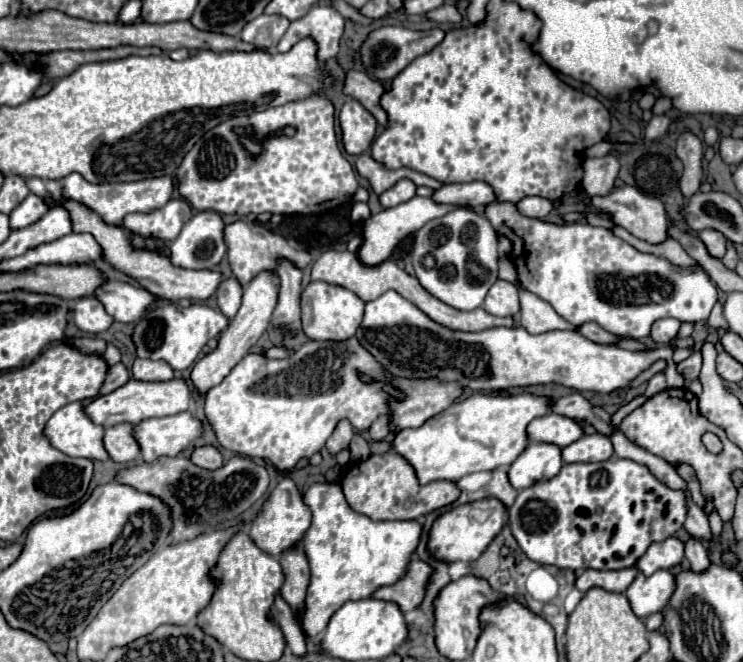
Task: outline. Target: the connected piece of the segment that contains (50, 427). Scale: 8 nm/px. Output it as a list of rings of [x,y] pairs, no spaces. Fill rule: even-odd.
[[[73,402],[57,410],[45,428],[45,436],[49,436],[57,450],[67,456],[91,460],[109,460],[103,446],[103,432],[105,428],[93,424],[85,414],[83,402]]]

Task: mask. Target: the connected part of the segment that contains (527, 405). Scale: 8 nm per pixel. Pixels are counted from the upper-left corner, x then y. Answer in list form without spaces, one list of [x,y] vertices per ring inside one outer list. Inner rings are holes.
[[[475,392],[467,400],[459,400],[445,412],[429,418],[421,428],[397,432],[393,450],[411,462],[421,484],[435,480],[457,482],[459,478],[479,470],[495,470],[499,466],[509,468],[529,444],[527,424],[533,418],[545,416],[551,404],[553,398],[529,392],[511,396]]]

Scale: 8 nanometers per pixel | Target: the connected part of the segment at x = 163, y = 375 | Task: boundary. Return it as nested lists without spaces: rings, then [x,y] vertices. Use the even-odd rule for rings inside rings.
[[[137,358],[133,364],[133,378],[135,380],[173,380],[173,368],[169,368],[169,364],[165,364],[163,360],[143,360]]]

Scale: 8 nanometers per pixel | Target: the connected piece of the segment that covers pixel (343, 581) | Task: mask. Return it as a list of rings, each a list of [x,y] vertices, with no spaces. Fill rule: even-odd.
[[[313,484],[305,494],[305,504],[313,512],[311,528],[302,545],[310,568],[310,583],[301,628],[307,642],[321,634],[331,616],[349,600],[369,598],[377,588],[391,586],[407,572],[409,560],[419,544],[423,524],[417,520],[375,522],[349,508],[341,484]]]

